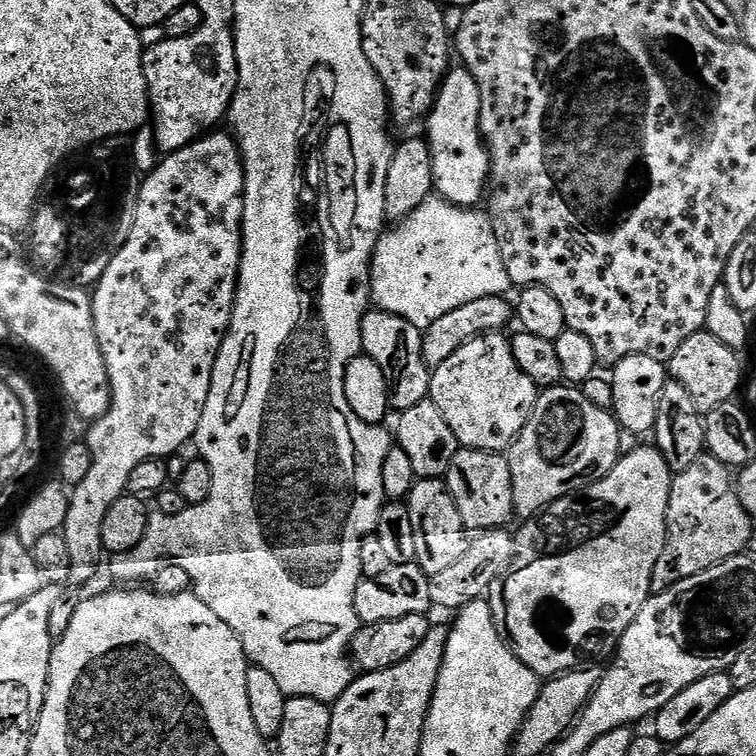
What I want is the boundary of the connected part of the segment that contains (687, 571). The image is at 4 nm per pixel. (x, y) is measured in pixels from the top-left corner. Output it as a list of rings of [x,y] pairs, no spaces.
[[[710,454],[699,456],[693,464],[686,466],[686,470],[673,475],[668,503],[666,546],[662,546],[662,554],[654,566],[653,593],[664,592],[686,578],[694,578],[694,574],[702,574],[702,570],[710,570],[710,566],[718,566],[718,562],[726,562],[741,555],[754,535],[752,524],[754,524],[753,517],[748,515],[738,498],[734,476],[728,465]]]

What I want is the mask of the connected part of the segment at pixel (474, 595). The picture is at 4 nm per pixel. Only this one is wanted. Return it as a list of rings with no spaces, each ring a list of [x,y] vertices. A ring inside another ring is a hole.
[[[507,527],[492,528],[489,532],[473,535],[468,541],[462,558],[458,558],[458,562],[453,562],[450,566],[446,566],[446,570],[430,577],[428,585],[433,609],[459,610],[470,602],[481,599],[487,593],[488,589],[492,587],[492,583],[500,579],[501,572],[512,561],[514,536],[511,531],[509,533],[508,531]]]

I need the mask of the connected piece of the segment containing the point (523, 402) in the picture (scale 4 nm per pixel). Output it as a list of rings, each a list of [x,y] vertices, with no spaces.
[[[499,331],[467,340],[432,372],[430,398],[442,410],[461,448],[498,453],[511,449],[530,418],[537,395],[536,384],[514,358],[509,337]]]

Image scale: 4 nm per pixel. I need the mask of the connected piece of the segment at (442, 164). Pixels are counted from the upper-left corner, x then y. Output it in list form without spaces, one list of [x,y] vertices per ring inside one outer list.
[[[456,66],[445,76],[440,91],[436,94],[436,103],[426,117],[428,133],[426,139],[430,146],[432,161],[434,162],[435,191],[444,199],[457,204],[459,208],[470,208],[485,199],[488,187],[488,149],[484,147],[484,140],[480,137],[480,91],[478,82],[463,66]]]

